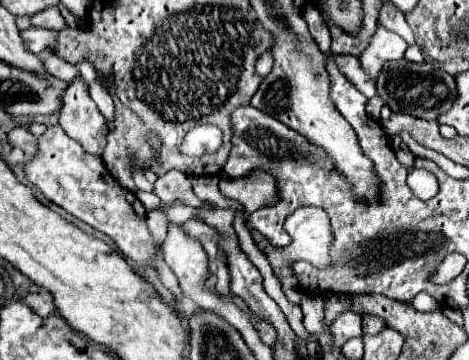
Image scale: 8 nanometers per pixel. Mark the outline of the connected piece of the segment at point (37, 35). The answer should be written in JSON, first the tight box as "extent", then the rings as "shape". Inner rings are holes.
{"extent":[21,27,55,55],"shape":[[[29,27],[29,29],[21,31],[21,37],[25,39],[29,51],[35,53],[35,55],[45,55],[45,51],[49,51],[53,41],[55,41],[53,31],[37,29],[37,27]]]}

